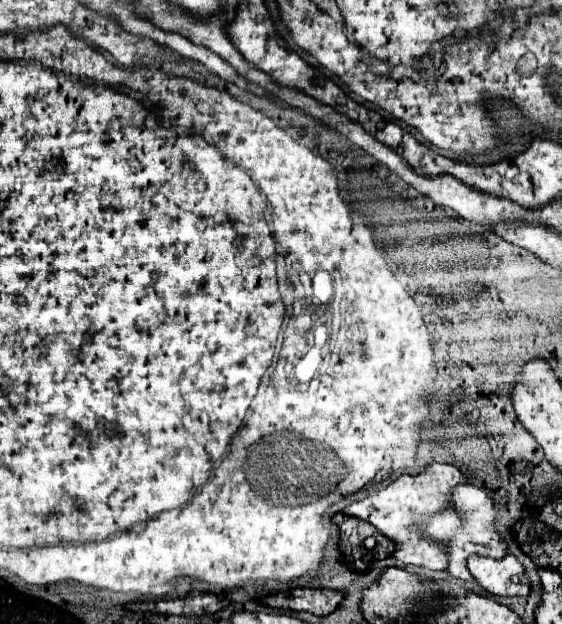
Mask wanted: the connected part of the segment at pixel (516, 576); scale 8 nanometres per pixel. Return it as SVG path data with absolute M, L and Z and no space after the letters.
M472 554L466 566L472 578L494 596L526 596L530 590L524 568L512 554L500 560Z

